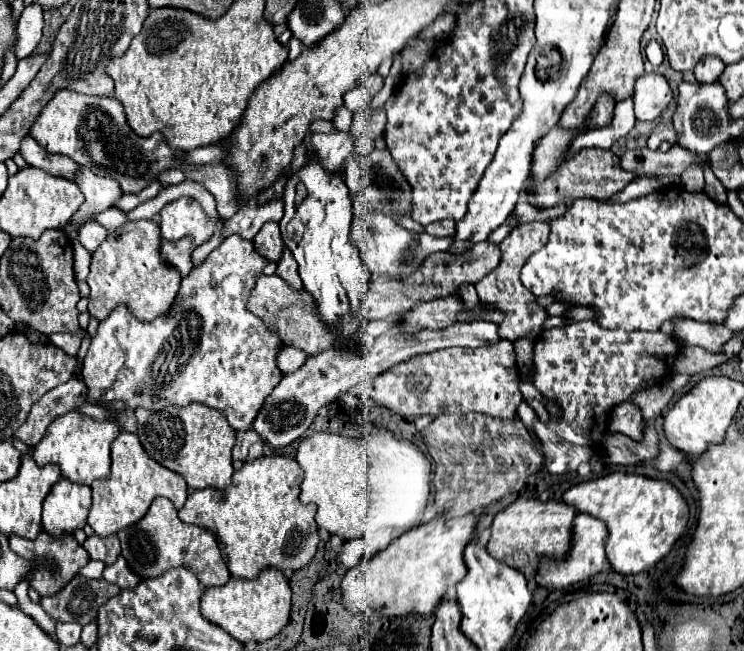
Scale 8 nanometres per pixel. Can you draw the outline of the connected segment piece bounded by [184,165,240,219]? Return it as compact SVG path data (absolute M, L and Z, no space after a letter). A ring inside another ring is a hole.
M202 165L198 169L184 171L188 179L202 183L218 201L216 209L222 219L230 219L238 209L238 195L236 195L236 179L234 173L226 165Z

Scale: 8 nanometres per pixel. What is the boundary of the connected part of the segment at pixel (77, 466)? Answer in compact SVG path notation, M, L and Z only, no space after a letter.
M70 411L50 423L46 435L32 449L32 457L36 465L56 463L60 467L60 475L72 483L90 485L94 479L104 479L110 475L110 445L116 435L122 431L114 421L94 421L78 411Z

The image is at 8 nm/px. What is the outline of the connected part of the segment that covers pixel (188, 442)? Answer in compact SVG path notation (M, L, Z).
M190 403L188 407L168 405L162 411L138 407L136 419L138 439L146 453L162 467L168 467L170 471L182 475L190 489L222 489L230 485L230 479L234 475L232 447L236 443L236 431L226 423L222 413L198 403Z

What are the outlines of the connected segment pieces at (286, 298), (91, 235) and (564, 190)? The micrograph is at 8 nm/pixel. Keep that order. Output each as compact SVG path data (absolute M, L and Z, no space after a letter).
M260 275L258 283L254 285L254 291L250 291L250 299L248 299L246 307L252 315L258 315L266 323L266 327L274 327L274 331L278 331L278 335L282 335L284 347L296 347L308 355L316 355L320 351L334 347L336 339L334 339L332 331L328 331L320 323L320 319L316 315L316 305L312 301L312 297L306 293L306 289L294 291L278 275L272 275L272 277Z
M90 221L90 223L82 225L82 229L80 229L80 233L78 233L78 241L82 243L82 247L84 247L88 253L94 253L94 251L100 247L100 243L106 239L106 235L108 235L108 231L106 231L100 223Z
M582 149L578 155L574 155L572 159L568 159L566 163L562 163L562 167L558 167L558 171L554 171L554 175L550 175L550 179L544 179L538 187L530 189L530 195L534 195L534 207L538 209L550 209L556 207L560 203L566 201L574 201L574 199L608 199L612 195L616 195L618 191L622 191L636 175L624 171L620 167L620 159L612 153L612 151L604 151L604 149Z

